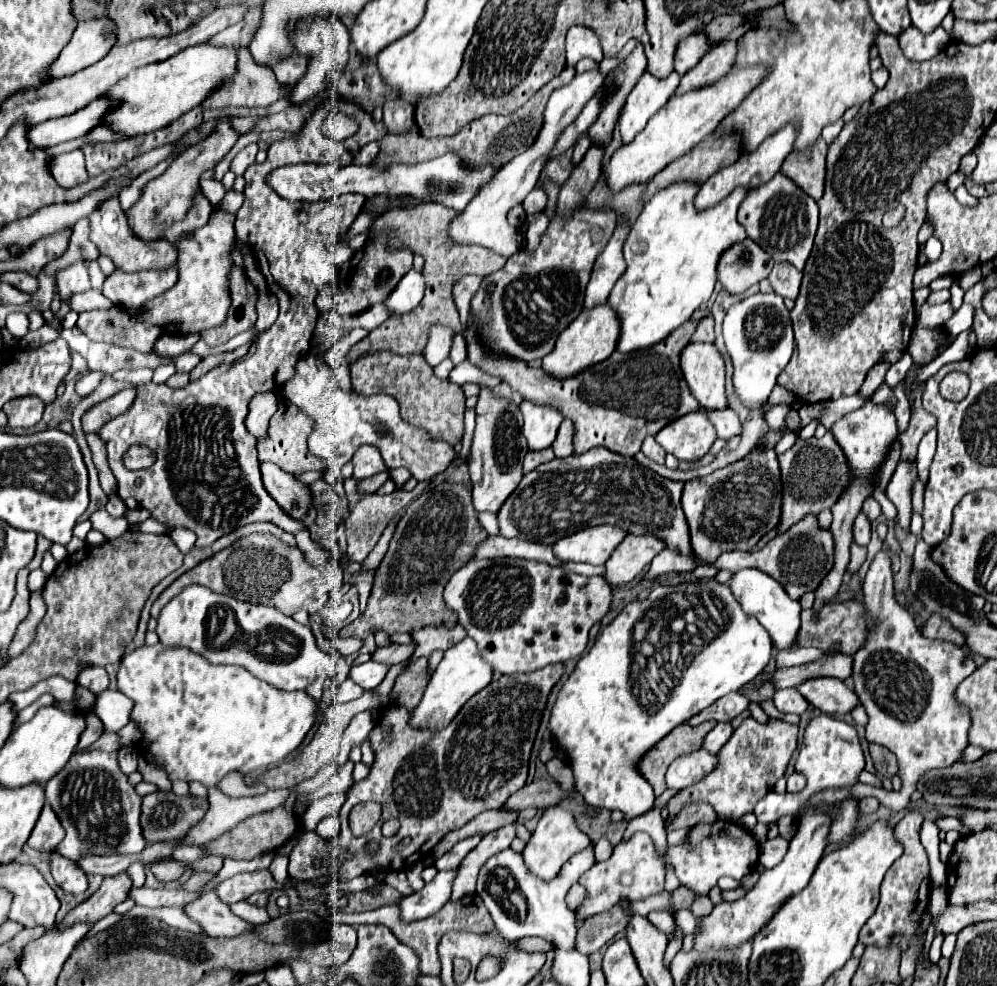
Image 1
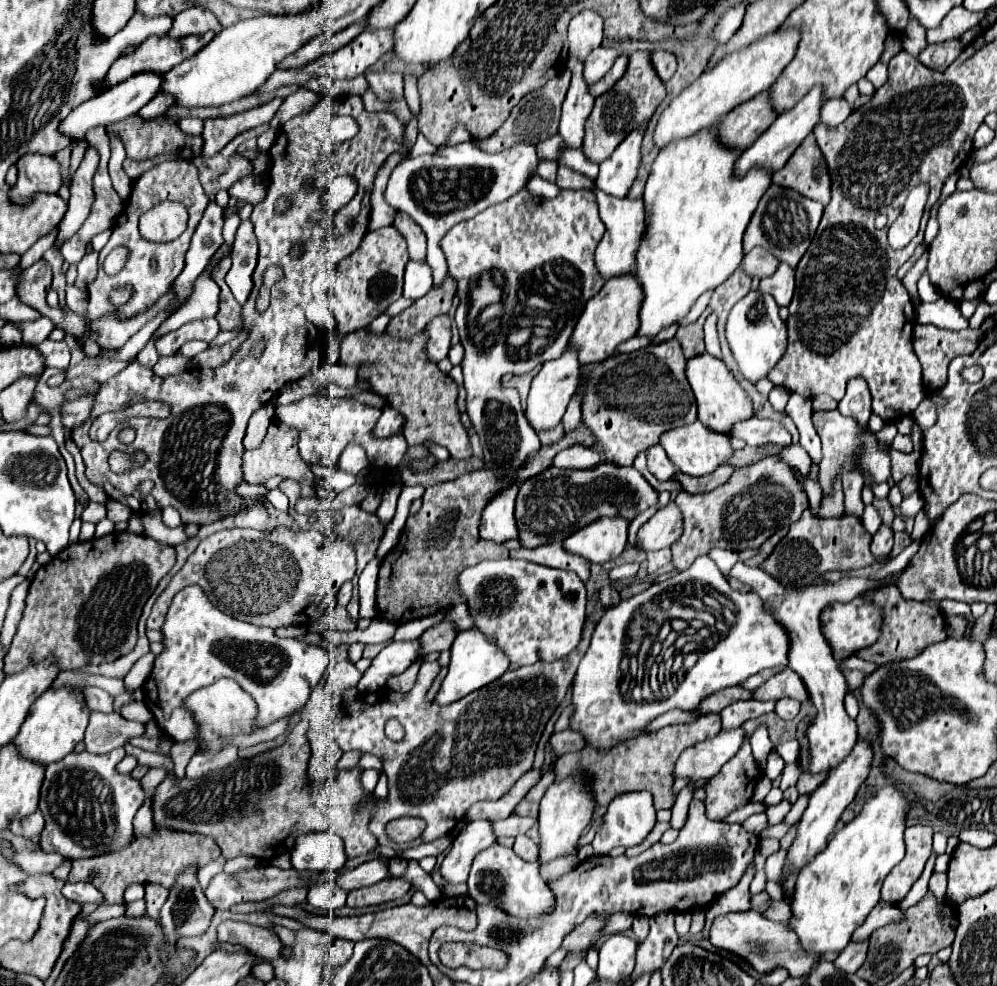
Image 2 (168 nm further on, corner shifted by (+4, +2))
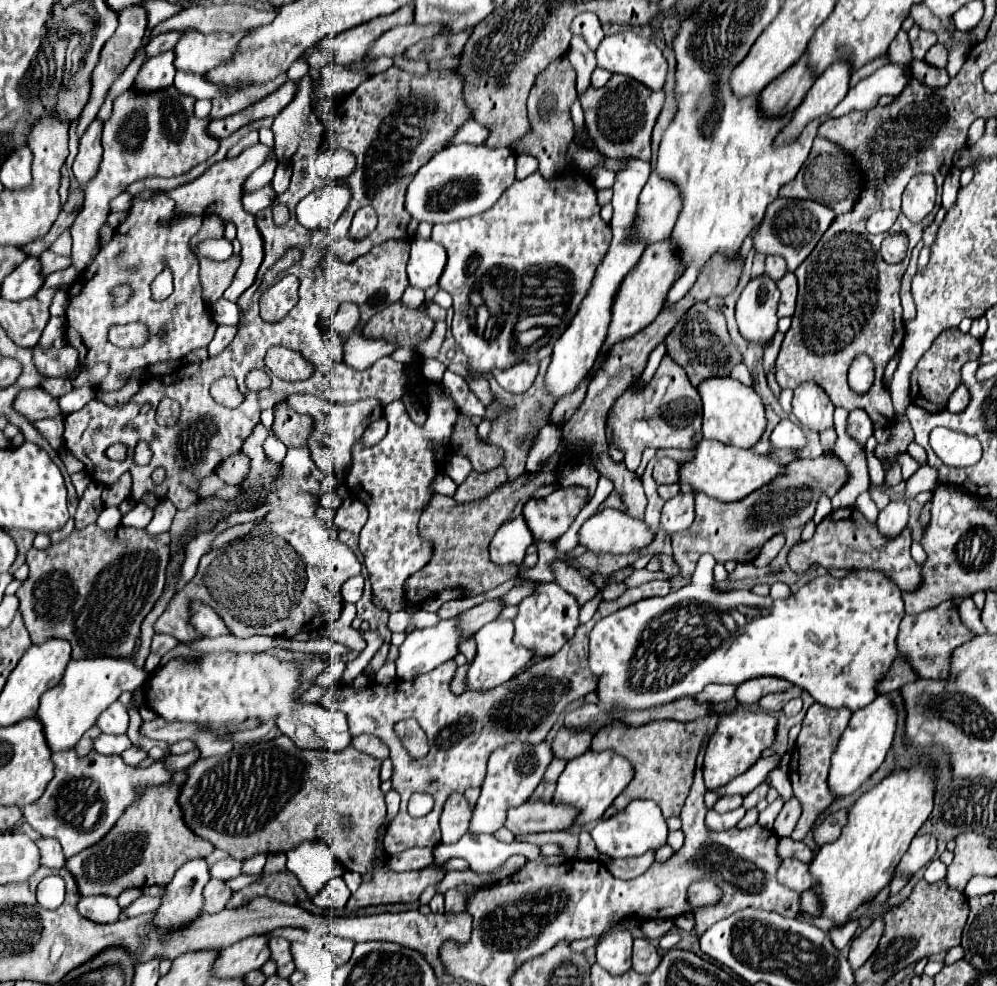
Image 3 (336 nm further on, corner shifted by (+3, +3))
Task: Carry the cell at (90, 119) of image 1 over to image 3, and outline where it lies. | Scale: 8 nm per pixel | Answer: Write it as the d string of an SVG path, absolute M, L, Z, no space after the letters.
M173 51L159 53L157 57L151 57L141 67L141 71L137 73L131 89L135 93L141 93L141 95L155 93L155 91L161 91L161 89L167 89L169 85L173 85L173 77L175 77Z

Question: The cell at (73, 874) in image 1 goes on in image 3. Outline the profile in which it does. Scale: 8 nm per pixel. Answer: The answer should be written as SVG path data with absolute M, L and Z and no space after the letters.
M81 895L77 903L77 911L97 923L113 923L119 919L119 905L117 899L107 897L107 895Z

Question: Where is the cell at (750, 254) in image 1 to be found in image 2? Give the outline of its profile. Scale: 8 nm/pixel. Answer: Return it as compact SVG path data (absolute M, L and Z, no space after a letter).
M754 248L752 252L744 254L744 260L742 260L744 270L750 276L758 276L758 278L772 276L772 272L776 272L778 264L780 262L768 250L764 250L764 248Z

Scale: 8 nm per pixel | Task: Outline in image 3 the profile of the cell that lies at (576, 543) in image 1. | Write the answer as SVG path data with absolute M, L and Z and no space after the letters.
M605 507L579 529L579 545L591 553L631 553L651 543L651 531L639 519Z

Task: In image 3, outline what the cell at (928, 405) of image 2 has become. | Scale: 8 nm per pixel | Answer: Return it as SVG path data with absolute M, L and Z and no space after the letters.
M935 427L929 440L935 455L949 467L967 467L981 459L981 443L975 437L951 431L947 427Z

